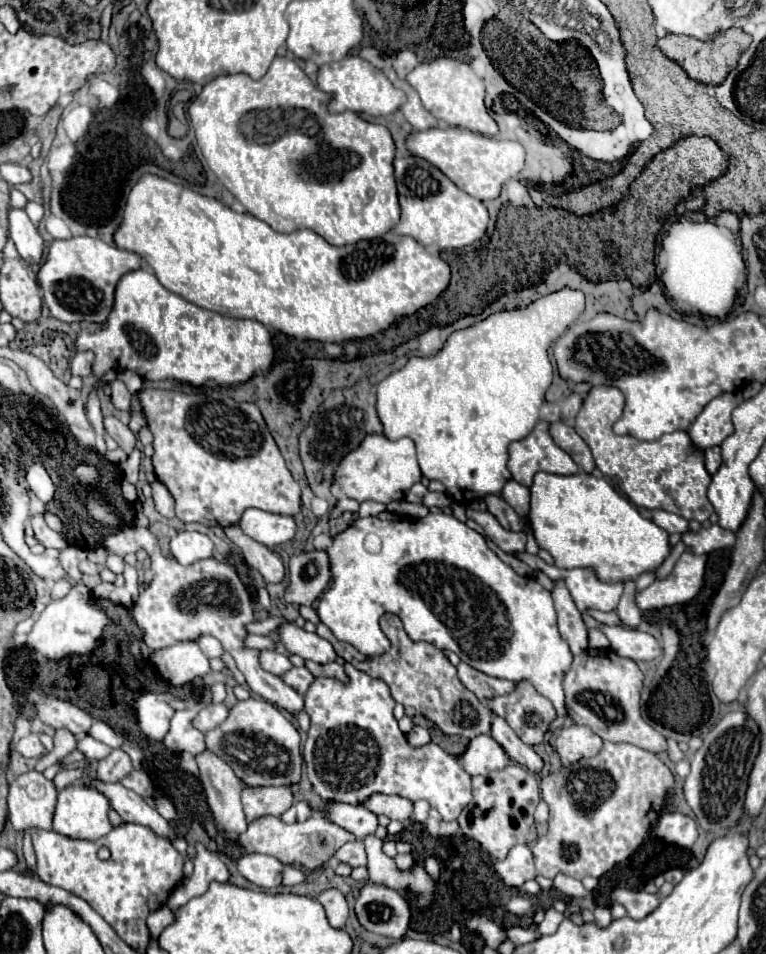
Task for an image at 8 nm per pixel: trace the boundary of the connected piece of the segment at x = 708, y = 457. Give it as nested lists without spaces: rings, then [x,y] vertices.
[[[719,446],[709,448],[705,452],[705,468],[707,468],[707,472],[715,474],[719,470],[719,466],[721,466],[721,450],[719,450]]]

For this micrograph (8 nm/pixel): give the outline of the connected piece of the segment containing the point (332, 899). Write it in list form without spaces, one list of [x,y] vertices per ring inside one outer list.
[[[325,890],[317,896],[317,902],[325,908],[327,920],[333,928],[343,928],[347,922],[347,902],[339,890]]]

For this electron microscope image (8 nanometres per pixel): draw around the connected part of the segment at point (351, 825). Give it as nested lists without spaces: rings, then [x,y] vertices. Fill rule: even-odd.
[[[323,800],[321,812],[325,814],[327,820],[353,832],[357,838],[365,838],[365,836],[373,834],[377,828],[377,816],[363,806],[351,806],[351,804],[343,804],[343,802],[335,802],[335,800]]]

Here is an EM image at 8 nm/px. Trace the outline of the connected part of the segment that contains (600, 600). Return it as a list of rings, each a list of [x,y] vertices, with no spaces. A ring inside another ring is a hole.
[[[519,552],[513,554],[517,560],[529,564],[533,570],[545,572],[551,580],[563,578],[567,582],[567,588],[577,604],[577,608],[583,612],[587,608],[611,612],[617,608],[617,602],[623,594],[623,582],[601,582],[591,568],[573,568],[573,570],[561,570],[557,566],[545,564],[539,556]]]

